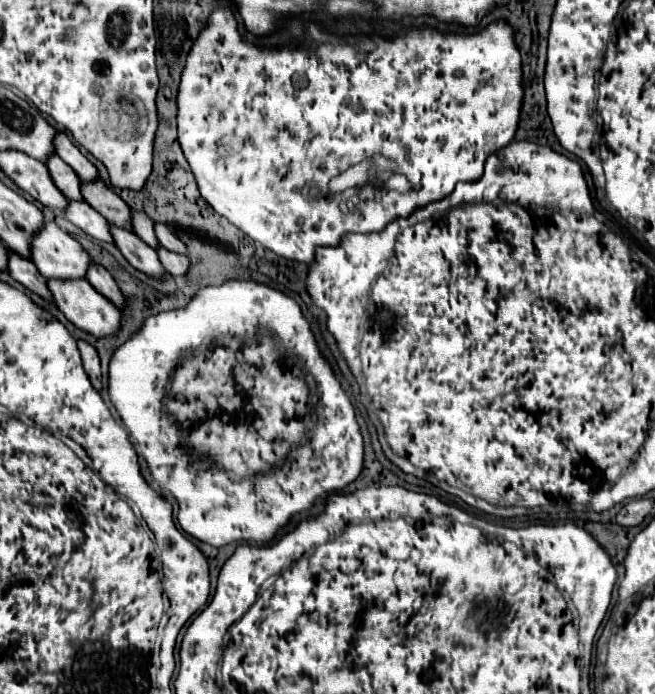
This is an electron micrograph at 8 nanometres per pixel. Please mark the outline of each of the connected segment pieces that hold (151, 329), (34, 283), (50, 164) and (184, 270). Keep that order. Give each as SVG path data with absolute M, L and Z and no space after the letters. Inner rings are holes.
M227 281L219 287L205 287L187 305L187 309L167 311L167 313L159 313L155 317L149 317L145 321L143 329L131 341L127 341L123 347L119 347L111 359L111 365L109 365L109 399L115 405L131 441L137 445L137 449L145 457L153 481L157 481L167 491L171 491L171 495L177 499L177 503L179 503L177 519L179 519L179 525L183 527L183 531L187 531L191 537L195 537L203 543L209 543L213 547L223 547L223 545L233 543L233 541L265 543L265 541L273 539L277 529L287 525L291 515L309 509L317 499L325 499L327 495L341 491L351 481L355 481L361 473L363 437L361 437L359 425L355 421L355 411L353 411L349 397L339 387L339 381L335 379L329 363L321 357L317 343L315 343L315 337L309 329L309 323L301 315L299 305L291 297L287 297L285 293L281 293L277 289L269 289L267 285L261 285L261 283ZM245 335L255 335L255 339L243 343L241 337L245 337ZM225 337L233 337L239 343L233 347L223 347ZM241 373L257 373L251 379L253 385L243 385ZM309 377L313 377L313 381L317 383L317 401L315 401L315 407L311 405L311 409L315 413L313 421L311 421L311 415L307 411Z
M11 253L9 255L9 271L15 281L19 281L21 285L25 285L29 291L37 293L45 301L53 303L53 295L47 287L47 281L37 273L37 267L31 261L25 261L23 257L17 257L15 253Z
M53 157L53 161L47 161L47 169L55 185L61 189L61 193L65 193L65 197L75 201L85 201L81 195L81 179L77 177L77 173L73 173L69 165L65 165L65 161L61 161L59 157Z
M161 247L161 249L157 249L157 253L159 253L159 257L161 257L161 263L165 265L165 269L173 275L173 277L177 277L177 279L181 279L181 277L185 277L187 273L189 273L189 259L187 257L181 257L181 255L177 255L177 253L169 253L165 247Z

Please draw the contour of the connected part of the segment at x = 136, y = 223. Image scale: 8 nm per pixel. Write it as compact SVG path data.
M133 213L133 229L135 229L135 235L141 237L149 247L153 249L161 247L153 231L153 221L145 213Z

